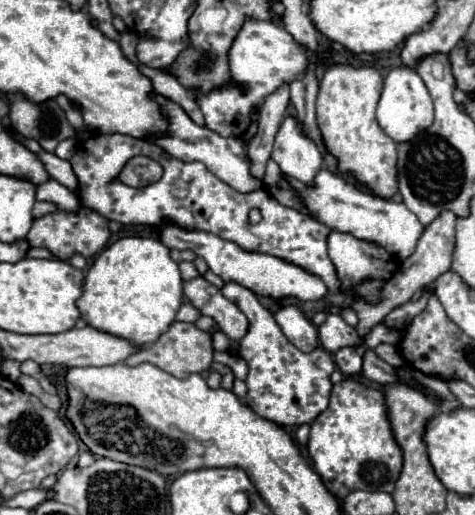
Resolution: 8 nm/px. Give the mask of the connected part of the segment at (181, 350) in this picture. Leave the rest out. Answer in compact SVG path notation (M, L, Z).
M174 321L168 327L168 331L158 337L158 341L154 341L152 345L146 345L142 349L138 349L124 363L126 365L132 365L132 367L134 365L140 365L140 363L152 363L152 365L168 371L174 377L188 377L192 373L204 373L204 371L210 369L210 363L212 363L212 341L210 341L210 333L196 329L194 323Z

